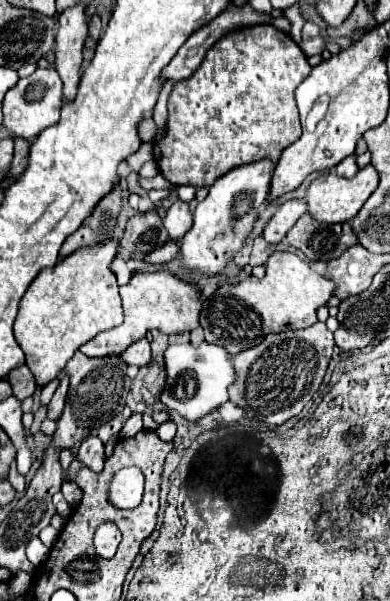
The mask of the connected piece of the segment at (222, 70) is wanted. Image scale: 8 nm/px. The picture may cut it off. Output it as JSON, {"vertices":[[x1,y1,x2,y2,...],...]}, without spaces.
{"vertices":[[254,25,224,35,206,53,202,65,188,79,174,85,168,99,168,131,160,141,154,141,154,157,160,173,176,185,204,187,206,181,206,187,210,187,216,179,240,165,262,159,278,163,282,147,294,143,302,133,294,91,310,71,312,67,302,49,288,33,274,25]]}

